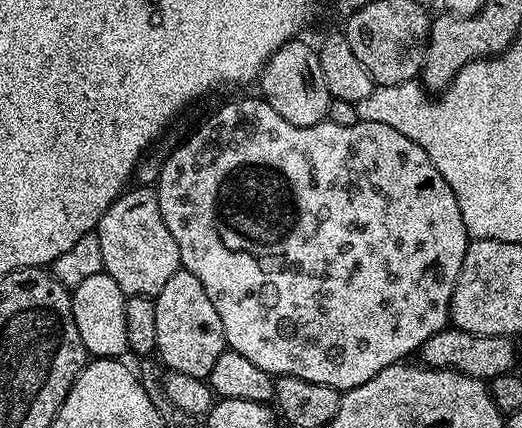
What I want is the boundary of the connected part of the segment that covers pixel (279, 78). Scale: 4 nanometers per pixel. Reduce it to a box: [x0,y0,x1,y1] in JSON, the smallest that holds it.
[259,39,334,127]

